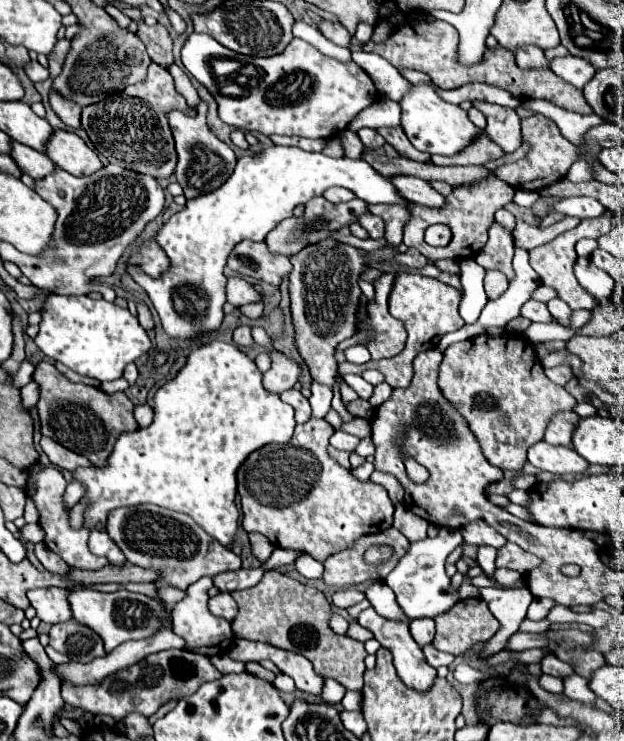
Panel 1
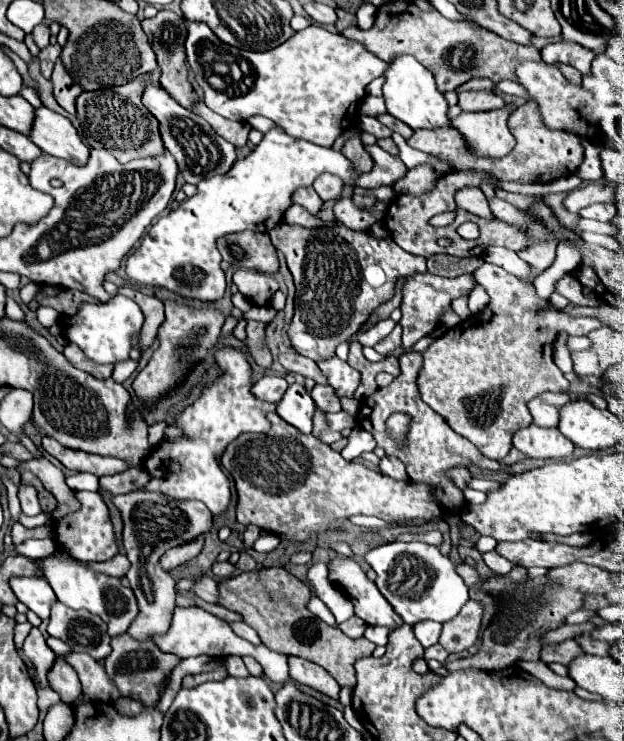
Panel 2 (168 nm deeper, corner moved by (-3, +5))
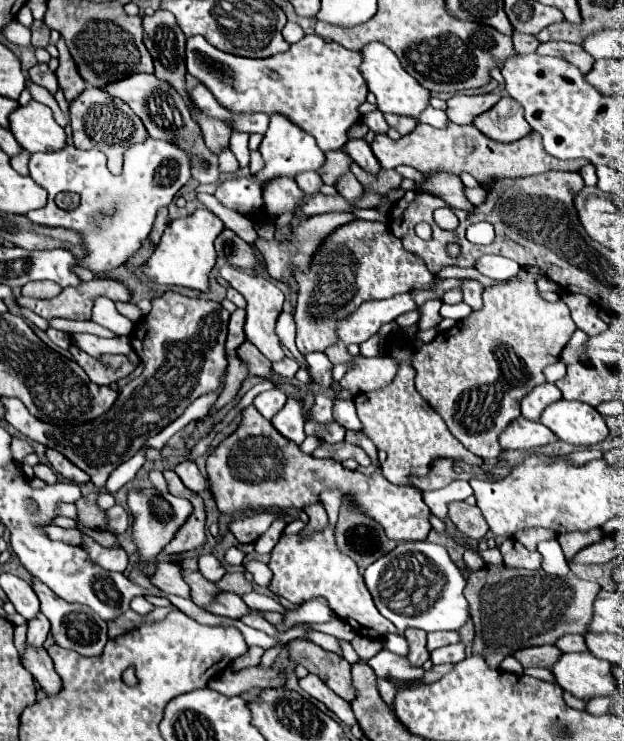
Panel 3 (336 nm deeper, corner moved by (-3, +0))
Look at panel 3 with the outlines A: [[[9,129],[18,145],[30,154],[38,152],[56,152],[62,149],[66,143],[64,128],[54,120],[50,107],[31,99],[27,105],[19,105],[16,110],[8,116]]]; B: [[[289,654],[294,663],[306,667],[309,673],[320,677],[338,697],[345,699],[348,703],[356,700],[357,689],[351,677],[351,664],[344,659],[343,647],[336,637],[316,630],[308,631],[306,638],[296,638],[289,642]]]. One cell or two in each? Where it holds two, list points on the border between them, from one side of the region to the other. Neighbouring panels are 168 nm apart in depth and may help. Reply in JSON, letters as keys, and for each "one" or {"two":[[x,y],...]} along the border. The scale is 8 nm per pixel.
{"A":"one","B":{"two":[[306,638],[320,647],[342,656]]}}

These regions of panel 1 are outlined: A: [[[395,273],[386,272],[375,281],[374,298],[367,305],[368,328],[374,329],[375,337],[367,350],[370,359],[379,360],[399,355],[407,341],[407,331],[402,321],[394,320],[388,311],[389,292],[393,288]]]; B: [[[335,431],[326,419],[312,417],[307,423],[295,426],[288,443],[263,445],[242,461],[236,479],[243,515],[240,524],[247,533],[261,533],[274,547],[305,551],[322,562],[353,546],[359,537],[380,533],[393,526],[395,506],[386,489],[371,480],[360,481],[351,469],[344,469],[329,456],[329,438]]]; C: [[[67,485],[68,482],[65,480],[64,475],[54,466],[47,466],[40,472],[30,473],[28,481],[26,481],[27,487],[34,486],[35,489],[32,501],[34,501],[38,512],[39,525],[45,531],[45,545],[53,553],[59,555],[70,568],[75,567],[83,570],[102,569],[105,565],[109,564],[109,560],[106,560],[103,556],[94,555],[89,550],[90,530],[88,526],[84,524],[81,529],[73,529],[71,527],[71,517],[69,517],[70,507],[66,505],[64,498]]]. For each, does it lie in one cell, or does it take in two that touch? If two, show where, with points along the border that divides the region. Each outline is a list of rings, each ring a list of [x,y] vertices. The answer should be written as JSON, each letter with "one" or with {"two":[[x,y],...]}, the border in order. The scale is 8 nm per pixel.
{"A":"one","B":"one","C":"one"}

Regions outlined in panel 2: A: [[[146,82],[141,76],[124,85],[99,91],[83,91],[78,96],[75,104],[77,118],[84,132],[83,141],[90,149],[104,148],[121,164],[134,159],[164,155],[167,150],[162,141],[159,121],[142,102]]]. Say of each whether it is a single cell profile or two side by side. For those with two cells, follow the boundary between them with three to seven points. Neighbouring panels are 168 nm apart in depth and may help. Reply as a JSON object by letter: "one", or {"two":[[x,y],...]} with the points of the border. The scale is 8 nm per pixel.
{"A":"one"}

